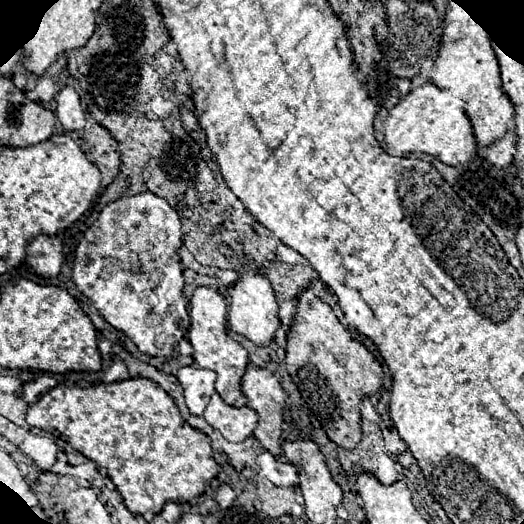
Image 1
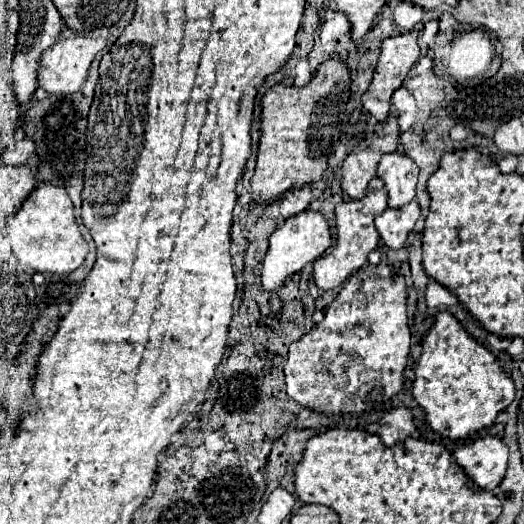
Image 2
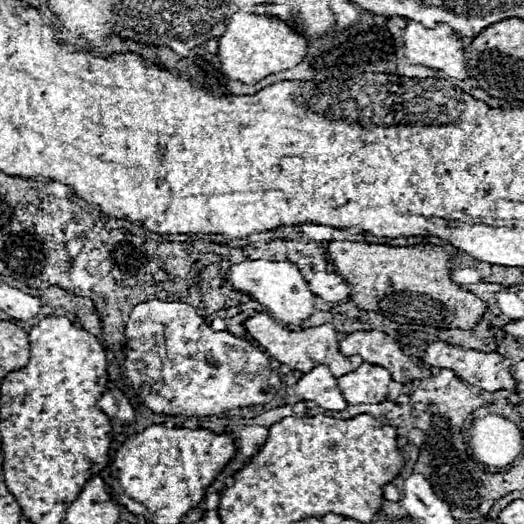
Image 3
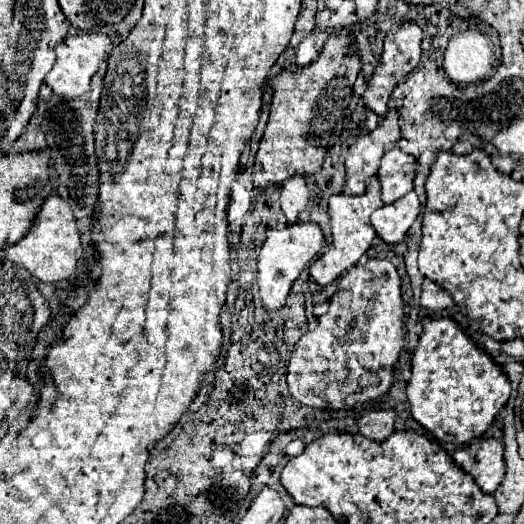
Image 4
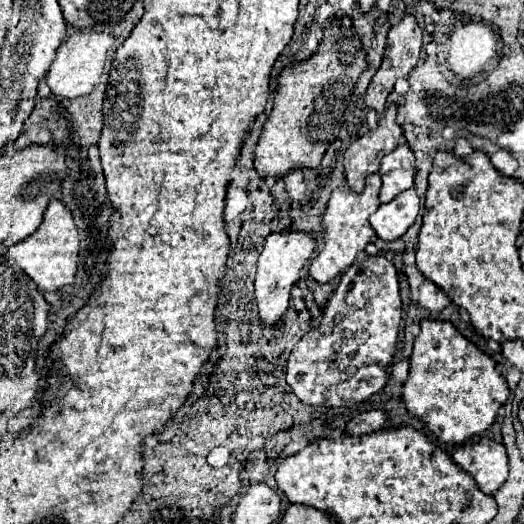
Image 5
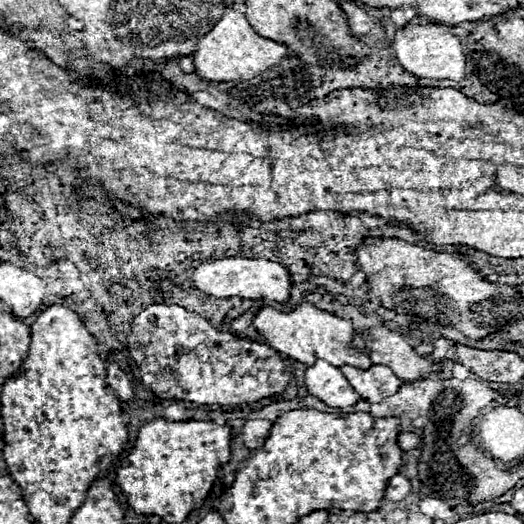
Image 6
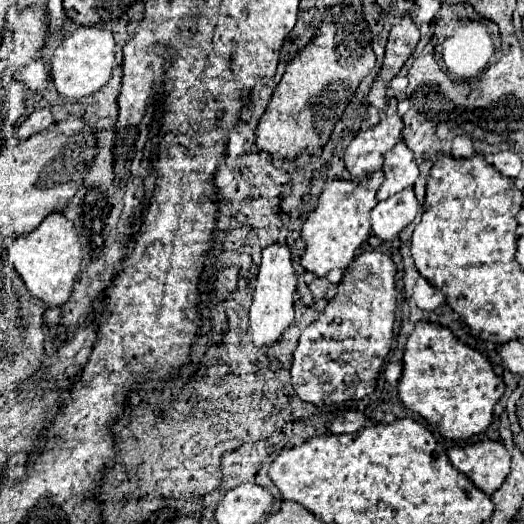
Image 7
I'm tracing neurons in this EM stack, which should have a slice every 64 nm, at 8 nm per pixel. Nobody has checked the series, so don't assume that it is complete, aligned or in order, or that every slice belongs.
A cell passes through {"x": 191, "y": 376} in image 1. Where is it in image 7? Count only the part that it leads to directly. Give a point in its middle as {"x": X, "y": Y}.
{"x": 389, "y": 217}

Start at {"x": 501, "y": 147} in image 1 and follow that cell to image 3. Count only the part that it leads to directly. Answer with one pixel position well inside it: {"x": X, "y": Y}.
{"x": 346, "y": 13}

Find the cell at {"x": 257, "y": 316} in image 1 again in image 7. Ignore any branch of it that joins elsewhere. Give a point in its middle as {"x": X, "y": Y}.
{"x": 273, "y": 310}

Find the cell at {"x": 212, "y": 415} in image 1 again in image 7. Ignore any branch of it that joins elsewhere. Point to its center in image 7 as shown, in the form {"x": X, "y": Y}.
{"x": 400, "y": 166}

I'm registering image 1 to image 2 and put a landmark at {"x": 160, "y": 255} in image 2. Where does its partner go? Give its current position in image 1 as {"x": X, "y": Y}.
{"x": 336, "y": 191}

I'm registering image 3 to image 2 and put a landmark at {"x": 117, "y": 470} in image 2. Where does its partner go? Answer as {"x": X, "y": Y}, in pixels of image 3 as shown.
{"x": 37, "y": 146}

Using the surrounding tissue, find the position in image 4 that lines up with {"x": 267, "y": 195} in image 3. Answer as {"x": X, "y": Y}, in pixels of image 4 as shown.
{"x": 196, "y": 248}

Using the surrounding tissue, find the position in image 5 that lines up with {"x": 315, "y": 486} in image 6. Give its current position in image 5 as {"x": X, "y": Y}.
{"x": 492, "y": 245}

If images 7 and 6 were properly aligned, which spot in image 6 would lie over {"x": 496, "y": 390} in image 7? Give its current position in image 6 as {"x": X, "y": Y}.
{"x": 173, "y": 513}

